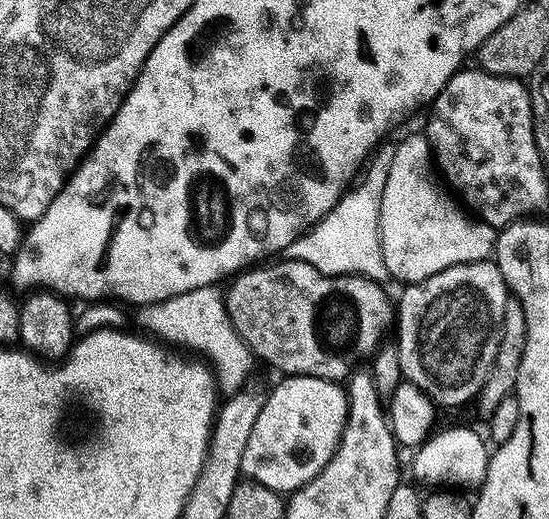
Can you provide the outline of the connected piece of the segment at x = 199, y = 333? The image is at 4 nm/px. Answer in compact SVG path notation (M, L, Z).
M221 288L197 289L188 295L180 295L159 305L139 308L135 313L138 314L132 317L132 321L143 325L147 329L145 332L153 335L159 342L182 351L191 349L194 355L209 362L216 374L219 390L223 394L237 395L247 388L246 380L249 379L254 365L256 366L256 358L234 329Z

